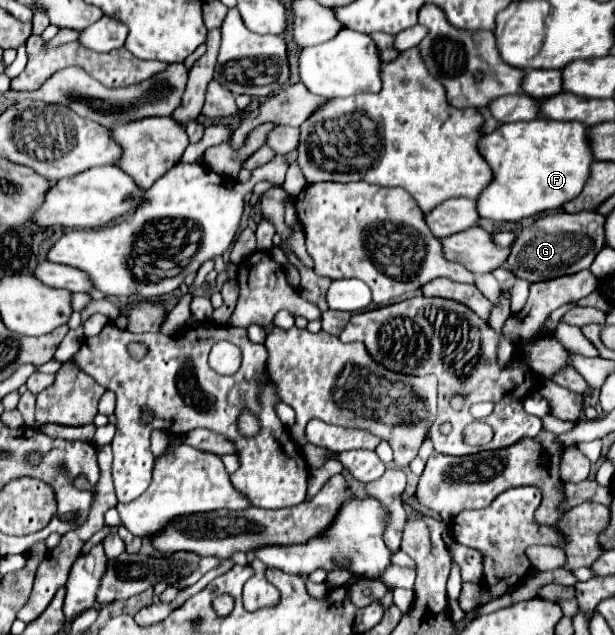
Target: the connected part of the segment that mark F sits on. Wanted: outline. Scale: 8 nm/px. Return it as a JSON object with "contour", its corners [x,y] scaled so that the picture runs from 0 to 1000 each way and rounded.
{"contour":[[[886,186],[815,195],[805,208],[782,217],[779,239],[802,265],[802,287],[776,312],[776,331],[802,350],[841,350],[886,331],[912,328],[941,309],[961,277],[964,258],[951,195]]]}

